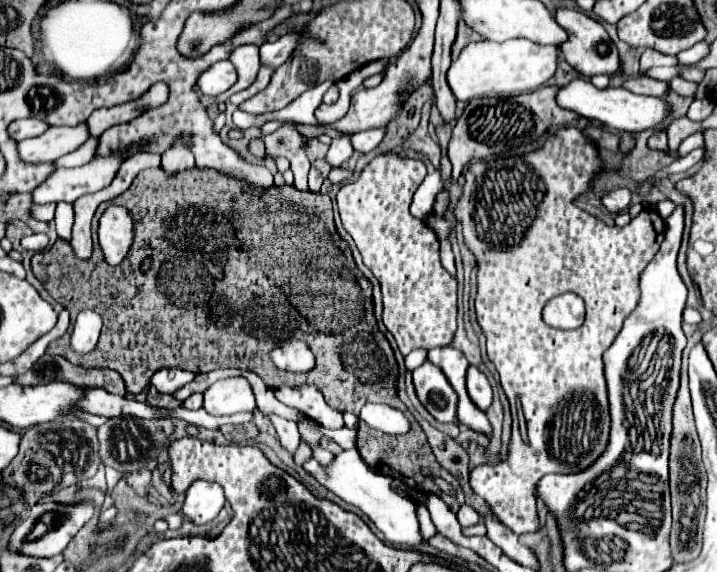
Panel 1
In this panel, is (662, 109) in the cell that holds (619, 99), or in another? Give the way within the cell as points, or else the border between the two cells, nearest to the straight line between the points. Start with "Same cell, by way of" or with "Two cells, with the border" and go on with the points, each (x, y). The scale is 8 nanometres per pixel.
Same cell, by way of (638, 112)

